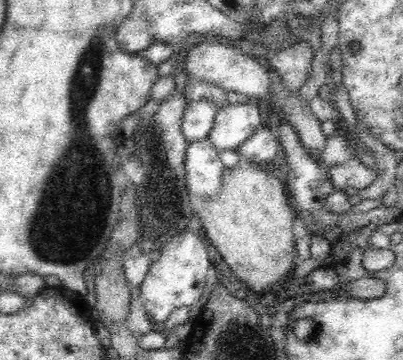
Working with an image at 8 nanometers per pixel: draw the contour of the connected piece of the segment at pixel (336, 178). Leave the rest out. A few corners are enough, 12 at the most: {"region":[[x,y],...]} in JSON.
{"region":[[353,152],[327,169],[333,187],[361,190],[376,178],[367,167]]}

